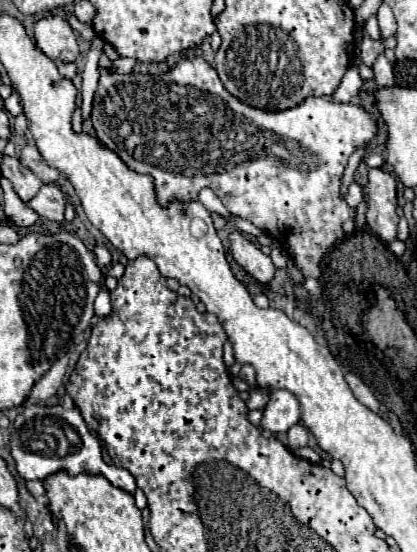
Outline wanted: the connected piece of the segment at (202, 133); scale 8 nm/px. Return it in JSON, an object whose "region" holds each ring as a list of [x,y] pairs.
{"region":[[[182,56],[164,74],[120,74],[114,66],[98,66],[100,82],[94,94],[92,124],[98,140],[138,174],[154,178],[156,200],[162,208],[170,202],[198,200],[202,188],[210,188],[230,214],[250,220],[294,260],[302,278],[322,276],[322,258],[344,238],[342,224],[356,216],[340,194],[342,174],[356,146],[364,146],[376,134],[376,122],[358,104],[336,104],[330,98],[310,96],[286,110],[252,108],[232,96],[216,70],[202,56]]]}

